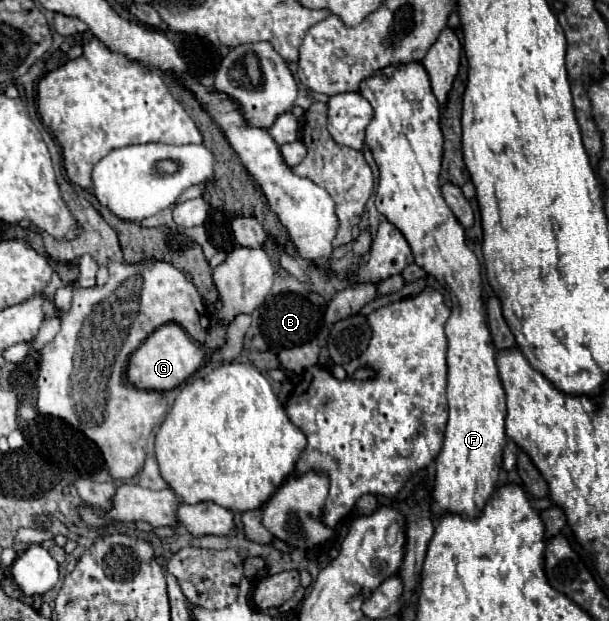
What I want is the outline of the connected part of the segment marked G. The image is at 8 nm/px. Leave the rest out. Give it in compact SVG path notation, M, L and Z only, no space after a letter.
M177 323L163 325L155 329L145 343L131 355L127 365L127 381L139 389L155 389L155 391L169 391L181 385L187 377L191 377L201 363L205 361L207 353L201 345L197 345Z

